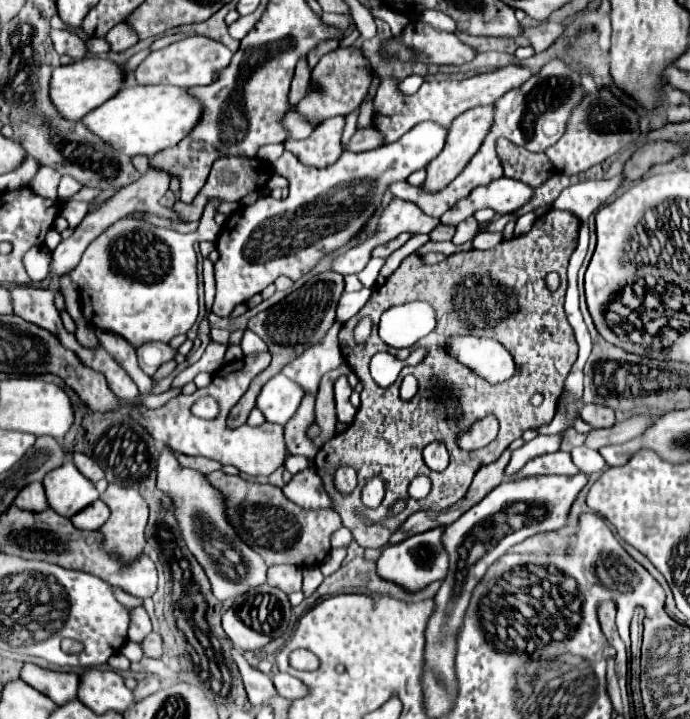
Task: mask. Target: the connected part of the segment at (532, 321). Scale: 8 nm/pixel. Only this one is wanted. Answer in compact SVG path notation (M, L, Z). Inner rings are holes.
M551 209L545 215L537 217L535 227L527 235L519 235L511 241L501 241L497 247L487 251L453 253L439 265L425 265L421 255L409 255L385 281L385 285L373 291L367 305L355 317L343 323L339 331L343 357L365 387L361 393L361 407L357 409L353 423L345 433L335 435L319 449L315 461L321 461L315 463L315 469L323 479L331 507L341 515L343 525L353 533L353 539L361 547L381 549L389 545L389 537L403 525L409 515L417 511L443 511L451 507L467 493L473 475L481 465L497 461L499 455L527 429L537 429L551 423L565 379L577 359L577 341L563 311L567 289L565 273L569 257L577 247L577 233L579 219L573 213ZM549 271L557 271L561 277L557 291L549 291L545 285ZM411 301L425 301L437 313L437 329L421 339L421 345L427 345L429 353L417 367L403 367L399 379L391 387L379 387L369 375L371 357L377 351L387 351L403 361L413 351L411 347L393 349L385 345L377 335L379 317L385 309ZM363 317L371 317L373 331L365 343L357 343L353 329ZM467 333L489 337L505 345L515 361L515 375L507 383L475 383L475 373L467 371L467 367L463 367L453 355L449 355L447 339ZM405 375L415 375L419 379L419 393L411 403L405 403L399 397L399 385ZM535 393L541 393L545 397L541 407L531 405L531 395ZM487 413L497 415L501 425L499 437L479 451L461 451L455 445L455 433L459 433L459 429L467 429L473 421L483 419ZM435 439L443 439L451 455L449 467L441 473L431 471L423 463L421 455L423 447ZM341 465L353 467L359 475L359 485L349 497L341 497L333 489L333 473ZM419 473L427 475L433 481L433 489L427 499L415 501L407 495L407 487ZM375 475L381 475L385 481L385 497L379 507L369 509L361 501L361 489ZM397 499L405 501L405 509L397 515L391 515ZM355 509L363 511L365 517L371 519L371 525L363 525L363 521L355 515Z

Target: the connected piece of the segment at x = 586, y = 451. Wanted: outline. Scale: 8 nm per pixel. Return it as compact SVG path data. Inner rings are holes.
M585 445L575 447L575 449L571 451L571 457L573 457L573 463L575 463L575 465L581 469L581 473L585 473L585 475L603 471L603 467L605 467L605 459L601 457L601 453L595 451L595 449L589 449L589 447L585 447Z

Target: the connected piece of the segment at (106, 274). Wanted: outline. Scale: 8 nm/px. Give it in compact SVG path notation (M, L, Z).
M133 217L119 219L85 249L79 265L71 273L73 283L81 291L83 317L93 327L121 335L133 349L147 341L169 343L175 335L187 333L197 321L197 255L193 245L193 235L181 235Z

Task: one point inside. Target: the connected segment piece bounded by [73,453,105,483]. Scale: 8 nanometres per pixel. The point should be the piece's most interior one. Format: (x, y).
(88, 467)

